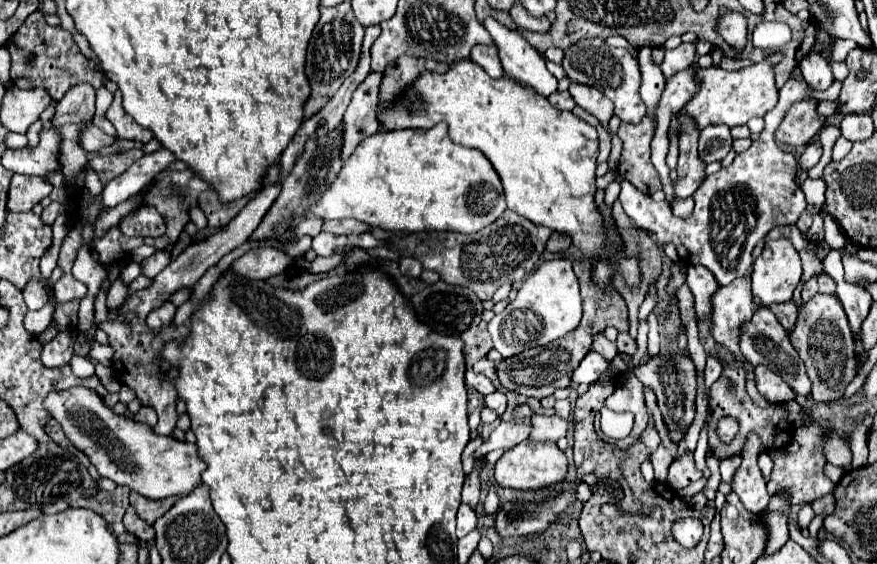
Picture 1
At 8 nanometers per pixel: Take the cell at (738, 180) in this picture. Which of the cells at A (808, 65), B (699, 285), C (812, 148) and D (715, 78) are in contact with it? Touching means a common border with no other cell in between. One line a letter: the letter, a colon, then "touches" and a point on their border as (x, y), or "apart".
A: touches (809, 85)
B: touches (708, 271)
C: touches (797, 165)
D: touches (774, 106)

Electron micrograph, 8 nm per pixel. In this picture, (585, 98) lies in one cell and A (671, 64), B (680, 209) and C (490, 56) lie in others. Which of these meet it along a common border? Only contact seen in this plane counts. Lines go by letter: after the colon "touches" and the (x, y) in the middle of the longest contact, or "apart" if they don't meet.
A: apart
B: apart
C: apart

